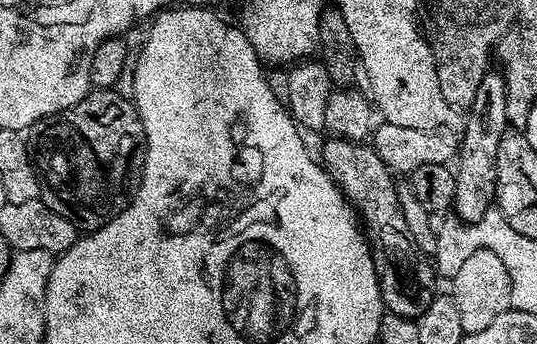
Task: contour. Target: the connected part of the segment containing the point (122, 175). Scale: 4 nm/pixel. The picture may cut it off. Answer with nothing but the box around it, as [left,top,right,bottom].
[25,90,146,234]

